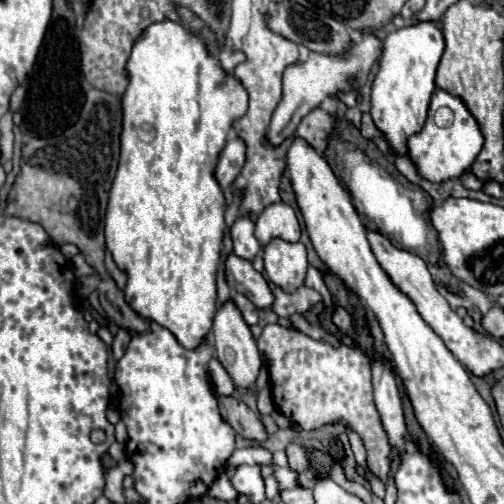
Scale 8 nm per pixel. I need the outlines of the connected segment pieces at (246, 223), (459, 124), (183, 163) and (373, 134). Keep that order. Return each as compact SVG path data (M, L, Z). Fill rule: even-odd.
M248 215L238 217L230 227L230 239L234 243L234 253L242 259L252 261L260 251L260 243L254 237L254 223Z
M436 89L432 93L432 101L430 101L430 109L428 109L428 119L426 125L422 127L420 133L412 135L408 139L408 149L410 149L410 159L416 165L418 173L434 183L442 183L446 179L456 179L460 177L476 159L476 155L480 153L484 143L484 137L480 133L480 127L474 119L474 115L468 111L468 107L464 105L464 101L444 89ZM438 107L450 107L454 111L454 123L448 129L440 129L434 123L434 111Z
M156 21L144 29L144 33L134 41L132 53L126 63L126 75L128 75L128 87L122 95L122 133L120 133L120 161L118 171L110 189L108 209L106 209L106 249L112 253L116 265L128 273L128 285L124 289L126 301L130 307L140 313L148 321L156 321L162 327L170 329L174 337L184 345L186 349L198 347L206 335L212 329L212 321L216 315L216 269L220 263L220 251L222 251L222 239L224 239L224 193L214 177L214 169L218 163L218 155L226 145L226 135L232 129L232 123L240 119L248 109L248 93L240 81L226 73L218 59L206 49L206 41L196 35L194 31L186 29L178 21Z
M364 113L364 115L362 115L360 133L362 133L362 137L366 137L366 139L376 139L376 137L380 135L380 133L378 133L378 129L374 127L374 123L372 123L372 117L370 117L370 113Z

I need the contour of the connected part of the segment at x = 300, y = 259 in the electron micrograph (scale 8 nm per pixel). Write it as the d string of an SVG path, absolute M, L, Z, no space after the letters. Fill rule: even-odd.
M274 239L264 247L264 271L282 291L294 293L304 283L306 269L306 247L300 241L288 243L284 239Z

